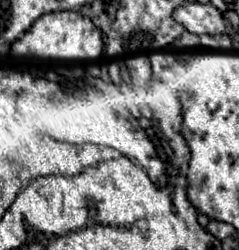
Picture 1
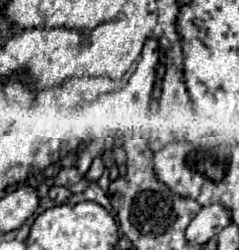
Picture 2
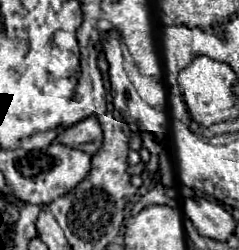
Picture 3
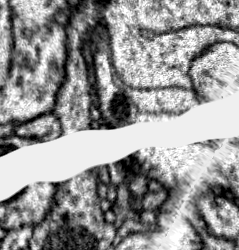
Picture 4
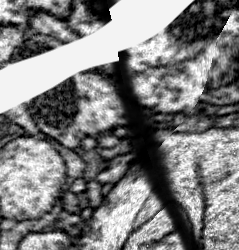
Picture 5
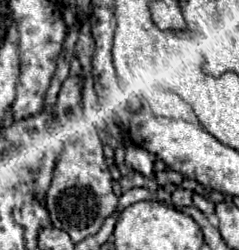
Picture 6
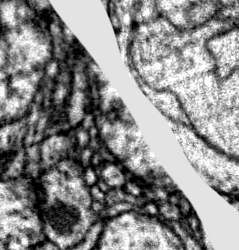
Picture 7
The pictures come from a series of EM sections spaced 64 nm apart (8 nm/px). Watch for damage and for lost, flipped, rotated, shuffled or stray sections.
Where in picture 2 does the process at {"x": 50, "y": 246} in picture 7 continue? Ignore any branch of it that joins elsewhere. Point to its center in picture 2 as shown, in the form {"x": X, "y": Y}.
{"x": 203, "y": 228}

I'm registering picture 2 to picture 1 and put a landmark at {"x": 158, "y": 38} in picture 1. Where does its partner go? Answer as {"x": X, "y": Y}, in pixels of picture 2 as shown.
{"x": 173, "y": 215}

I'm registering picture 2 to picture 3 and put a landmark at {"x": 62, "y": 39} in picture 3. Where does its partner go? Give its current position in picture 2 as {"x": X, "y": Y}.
{"x": 200, "y": 46}

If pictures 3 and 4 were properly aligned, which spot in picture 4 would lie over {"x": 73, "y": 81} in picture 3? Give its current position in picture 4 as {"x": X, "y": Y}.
{"x": 59, "y": 91}

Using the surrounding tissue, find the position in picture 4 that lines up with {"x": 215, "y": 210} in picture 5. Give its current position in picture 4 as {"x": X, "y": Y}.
{"x": 202, "y": 15}

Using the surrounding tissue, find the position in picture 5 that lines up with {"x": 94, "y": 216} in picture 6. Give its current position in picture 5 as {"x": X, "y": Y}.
{"x": 48, "y": 118}

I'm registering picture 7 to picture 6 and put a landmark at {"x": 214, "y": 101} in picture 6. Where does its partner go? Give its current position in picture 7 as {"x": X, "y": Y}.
{"x": 209, "y": 103}

